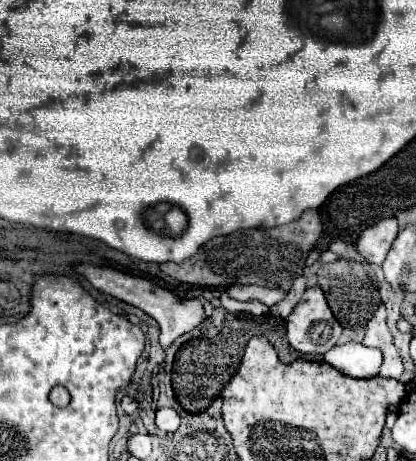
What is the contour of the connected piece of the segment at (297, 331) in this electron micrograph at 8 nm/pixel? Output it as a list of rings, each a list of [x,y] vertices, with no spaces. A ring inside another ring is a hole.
[[[320,286],[306,288],[298,306],[286,318],[288,342],[302,354],[326,354],[338,344],[342,326],[326,304]]]

